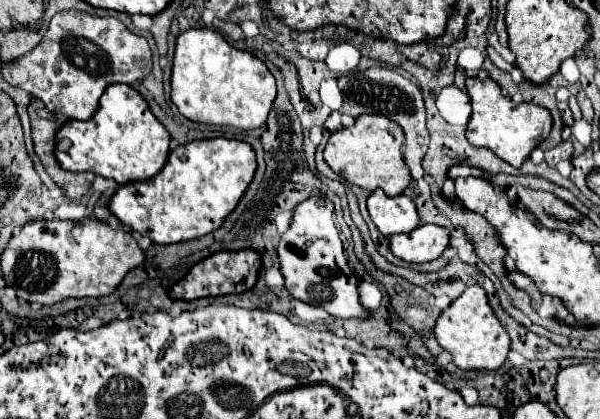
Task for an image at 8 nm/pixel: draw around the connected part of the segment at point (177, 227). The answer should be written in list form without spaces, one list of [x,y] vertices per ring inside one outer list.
[[[204,139],[204,141],[192,141],[186,145],[176,147],[168,155],[168,163],[162,173],[158,173],[150,181],[142,183],[132,183],[118,187],[116,195],[110,201],[110,211],[116,213],[116,217],[136,231],[142,237],[152,239],[158,245],[170,245],[170,243],[180,243],[180,241],[190,241],[204,237],[216,229],[222,227],[224,219],[236,209],[244,193],[248,191],[254,173],[256,173],[256,153],[254,149],[236,139]]]

